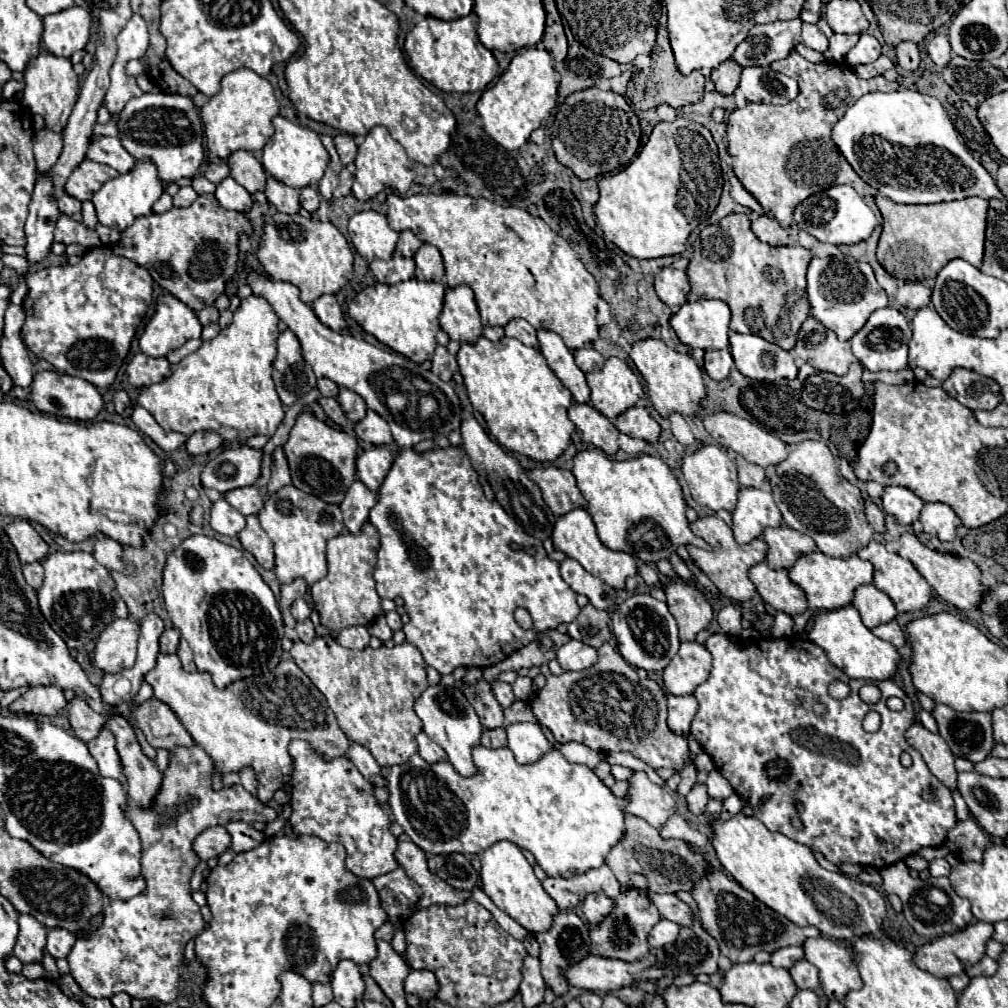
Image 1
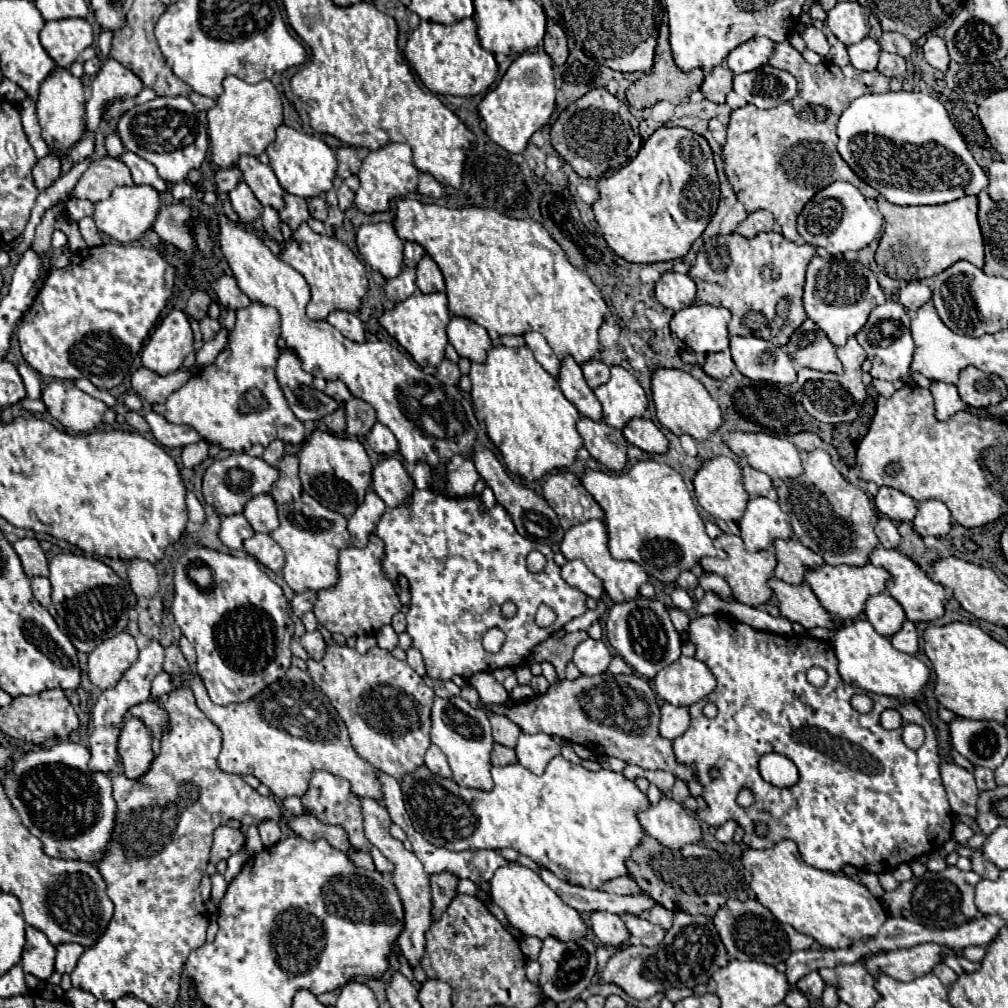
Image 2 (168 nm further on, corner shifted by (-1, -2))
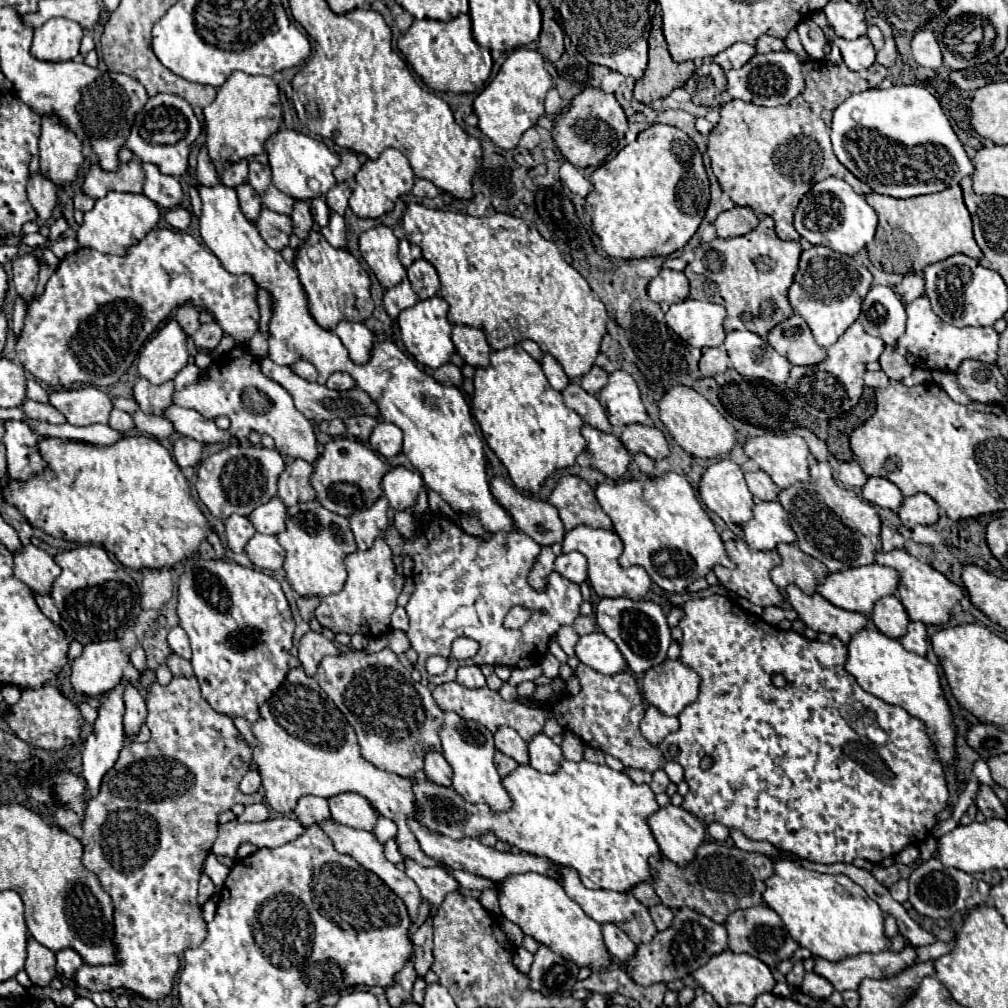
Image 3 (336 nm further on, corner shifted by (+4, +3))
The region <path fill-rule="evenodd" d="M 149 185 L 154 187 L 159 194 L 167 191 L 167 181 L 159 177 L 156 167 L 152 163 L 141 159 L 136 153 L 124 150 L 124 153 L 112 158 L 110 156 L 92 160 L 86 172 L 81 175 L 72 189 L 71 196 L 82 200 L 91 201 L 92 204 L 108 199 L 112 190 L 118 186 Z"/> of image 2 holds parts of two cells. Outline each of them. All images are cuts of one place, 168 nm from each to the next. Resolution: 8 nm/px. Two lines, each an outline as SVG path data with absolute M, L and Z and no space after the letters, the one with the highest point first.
M127 150L115 158L128 167L134 184L152 186L159 194L167 191L167 181L159 177L156 167L146 159Z
M110 156L92 160L72 189L71 196L91 201L92 204L108 199L118 186L132 186L134 180L128 167Z

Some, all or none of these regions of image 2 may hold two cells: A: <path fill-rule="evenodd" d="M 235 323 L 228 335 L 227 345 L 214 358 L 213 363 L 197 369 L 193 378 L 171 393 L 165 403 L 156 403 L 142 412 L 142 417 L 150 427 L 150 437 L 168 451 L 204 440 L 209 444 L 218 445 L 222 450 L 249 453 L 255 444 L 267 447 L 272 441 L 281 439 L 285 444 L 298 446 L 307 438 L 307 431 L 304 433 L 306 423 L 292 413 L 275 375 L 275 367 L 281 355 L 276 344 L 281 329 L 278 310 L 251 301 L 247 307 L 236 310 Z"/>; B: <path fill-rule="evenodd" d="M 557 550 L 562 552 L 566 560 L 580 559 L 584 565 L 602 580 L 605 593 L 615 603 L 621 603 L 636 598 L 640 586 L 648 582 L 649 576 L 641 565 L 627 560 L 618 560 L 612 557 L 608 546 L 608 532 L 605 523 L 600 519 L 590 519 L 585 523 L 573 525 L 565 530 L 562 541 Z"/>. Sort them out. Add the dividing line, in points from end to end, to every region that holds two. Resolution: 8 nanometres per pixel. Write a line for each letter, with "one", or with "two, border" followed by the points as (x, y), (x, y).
A: two, border (149, 408), (162, 414), (170, 422), (191, 426), (201, 439)
B: one

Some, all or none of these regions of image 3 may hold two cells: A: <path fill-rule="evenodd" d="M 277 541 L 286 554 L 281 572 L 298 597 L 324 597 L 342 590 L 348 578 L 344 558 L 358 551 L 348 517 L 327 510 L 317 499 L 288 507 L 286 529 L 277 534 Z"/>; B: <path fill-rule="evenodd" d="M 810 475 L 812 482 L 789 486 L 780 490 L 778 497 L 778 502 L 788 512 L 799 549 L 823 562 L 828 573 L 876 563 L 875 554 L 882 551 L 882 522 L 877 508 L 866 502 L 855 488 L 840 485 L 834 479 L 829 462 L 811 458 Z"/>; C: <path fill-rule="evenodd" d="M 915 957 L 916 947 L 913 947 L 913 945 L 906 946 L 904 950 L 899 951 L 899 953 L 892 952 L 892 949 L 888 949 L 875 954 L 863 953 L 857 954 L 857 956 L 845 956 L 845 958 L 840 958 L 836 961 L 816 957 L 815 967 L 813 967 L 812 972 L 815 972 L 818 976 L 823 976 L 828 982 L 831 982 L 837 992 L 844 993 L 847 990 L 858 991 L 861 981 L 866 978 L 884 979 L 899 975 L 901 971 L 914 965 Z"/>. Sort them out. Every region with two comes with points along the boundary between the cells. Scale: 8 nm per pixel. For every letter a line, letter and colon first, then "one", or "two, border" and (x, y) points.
A: one
B: one
C: one

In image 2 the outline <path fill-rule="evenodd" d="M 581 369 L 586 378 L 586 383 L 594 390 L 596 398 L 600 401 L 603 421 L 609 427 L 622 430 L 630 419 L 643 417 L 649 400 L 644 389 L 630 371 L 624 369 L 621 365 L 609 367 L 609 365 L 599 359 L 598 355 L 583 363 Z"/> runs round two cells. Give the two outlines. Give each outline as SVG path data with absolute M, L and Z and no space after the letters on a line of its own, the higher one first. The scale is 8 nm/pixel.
M598 355L583 363L581 369L591 389L596 389L610 379L611 367L600 360Z
M621 365L611 367L608 382L593 390L602 406L603 421L615 429L622 430L630 419L643 417L649 404L636 377Z

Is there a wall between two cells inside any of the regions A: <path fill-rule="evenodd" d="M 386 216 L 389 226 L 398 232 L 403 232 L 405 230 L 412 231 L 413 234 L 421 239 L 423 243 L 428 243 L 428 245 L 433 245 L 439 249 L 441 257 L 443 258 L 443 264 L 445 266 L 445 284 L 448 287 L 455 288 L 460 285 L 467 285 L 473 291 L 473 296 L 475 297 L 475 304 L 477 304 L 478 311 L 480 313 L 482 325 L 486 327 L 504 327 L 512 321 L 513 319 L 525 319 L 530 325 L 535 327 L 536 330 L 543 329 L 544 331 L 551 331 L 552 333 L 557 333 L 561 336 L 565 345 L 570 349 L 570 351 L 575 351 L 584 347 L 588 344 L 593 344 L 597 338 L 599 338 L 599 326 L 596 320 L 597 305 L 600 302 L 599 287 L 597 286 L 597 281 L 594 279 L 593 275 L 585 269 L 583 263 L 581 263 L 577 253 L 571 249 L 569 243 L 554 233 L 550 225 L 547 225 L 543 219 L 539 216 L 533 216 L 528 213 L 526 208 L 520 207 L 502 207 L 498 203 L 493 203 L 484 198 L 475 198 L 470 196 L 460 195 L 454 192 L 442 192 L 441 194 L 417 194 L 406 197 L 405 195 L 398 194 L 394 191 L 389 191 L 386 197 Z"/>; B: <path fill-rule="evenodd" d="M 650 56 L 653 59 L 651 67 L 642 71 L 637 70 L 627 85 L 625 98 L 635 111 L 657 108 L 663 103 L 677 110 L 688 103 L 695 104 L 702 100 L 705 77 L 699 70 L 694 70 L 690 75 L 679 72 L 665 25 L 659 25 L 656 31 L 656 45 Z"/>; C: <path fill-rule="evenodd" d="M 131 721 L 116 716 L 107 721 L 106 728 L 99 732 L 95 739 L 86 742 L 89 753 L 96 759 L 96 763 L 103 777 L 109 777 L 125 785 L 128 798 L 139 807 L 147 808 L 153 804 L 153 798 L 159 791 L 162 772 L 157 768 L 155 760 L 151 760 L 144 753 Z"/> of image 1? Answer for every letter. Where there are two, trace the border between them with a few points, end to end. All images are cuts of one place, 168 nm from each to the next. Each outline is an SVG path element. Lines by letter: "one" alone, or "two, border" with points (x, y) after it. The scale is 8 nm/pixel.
A: one
B: one
C: two, border (105, 728), (114, 737), (114, 747), (119, 757), (122, 773), (126, 779), (125, 784)

